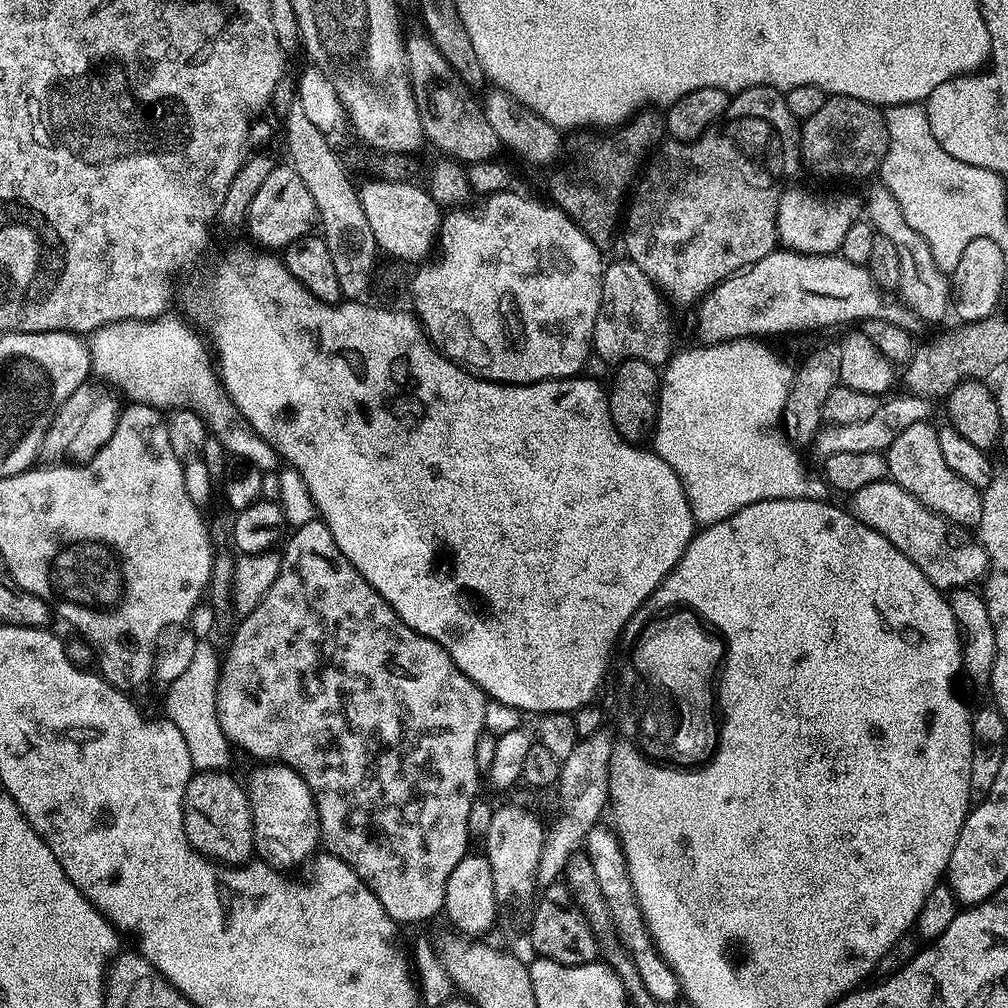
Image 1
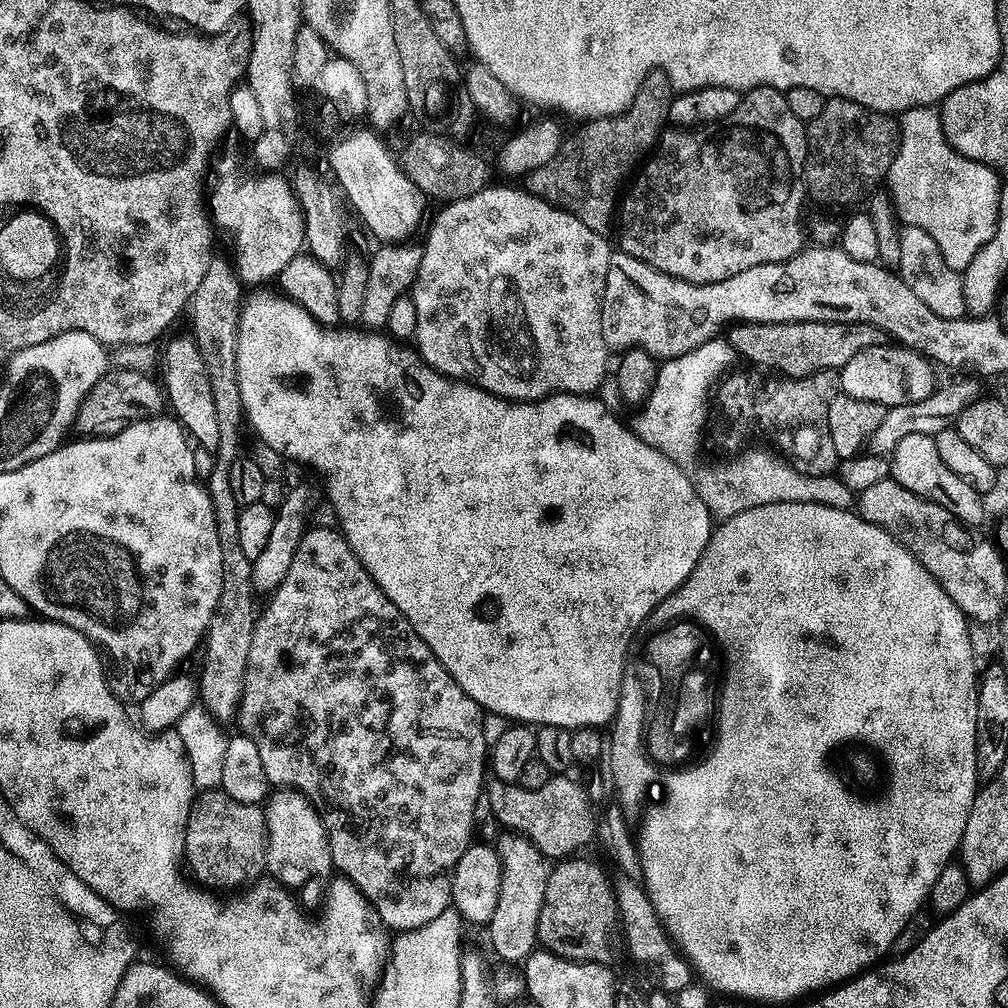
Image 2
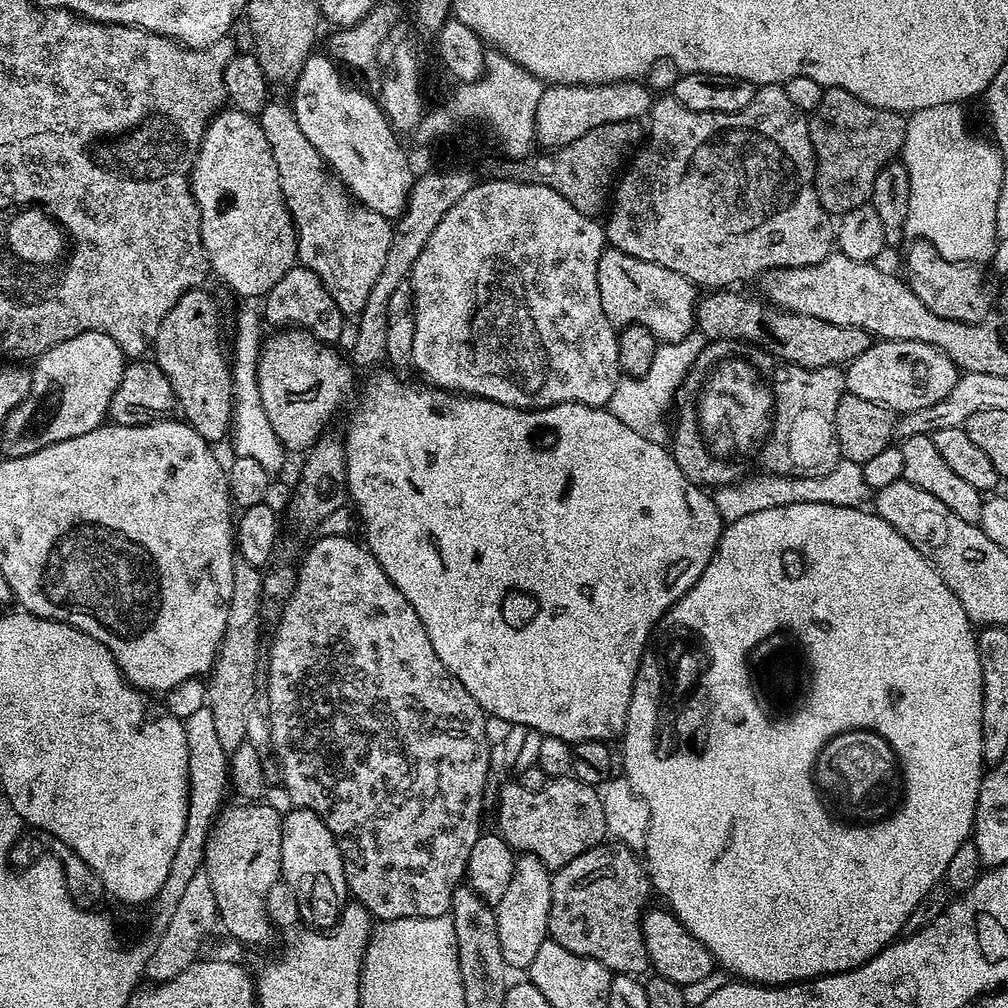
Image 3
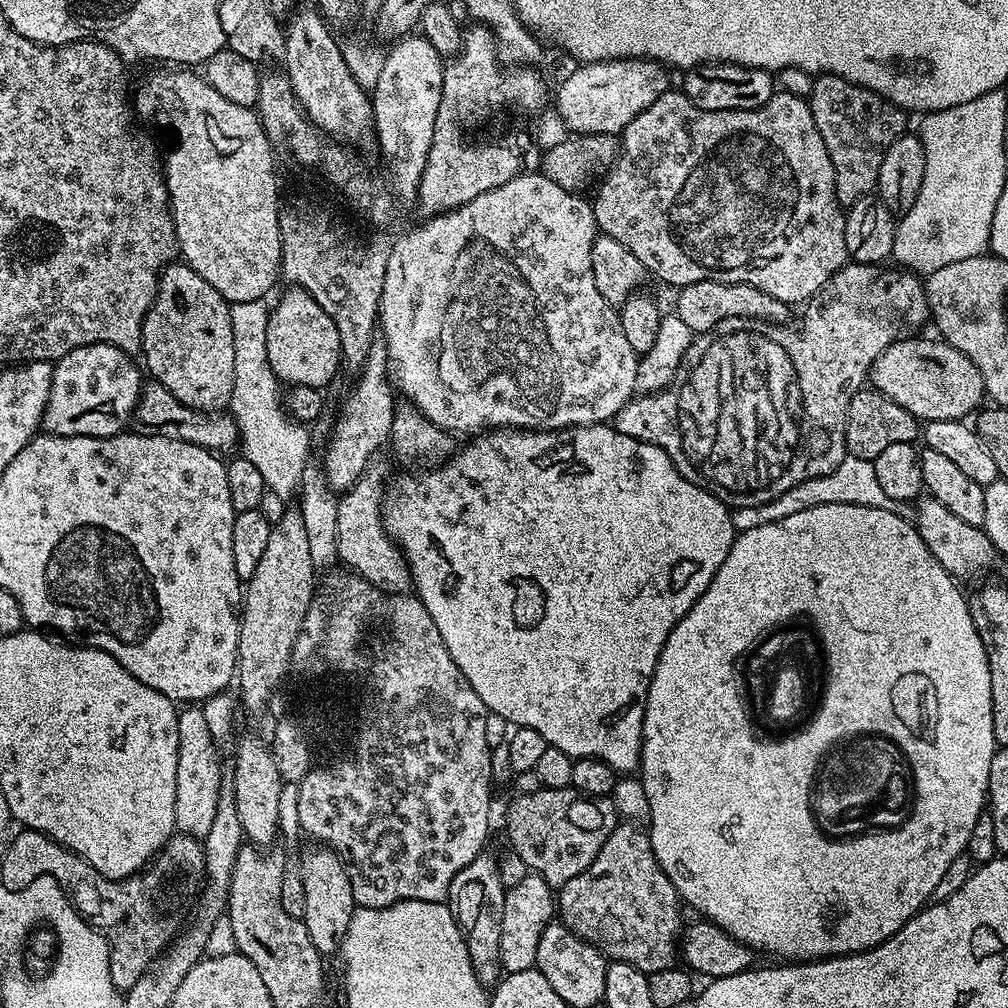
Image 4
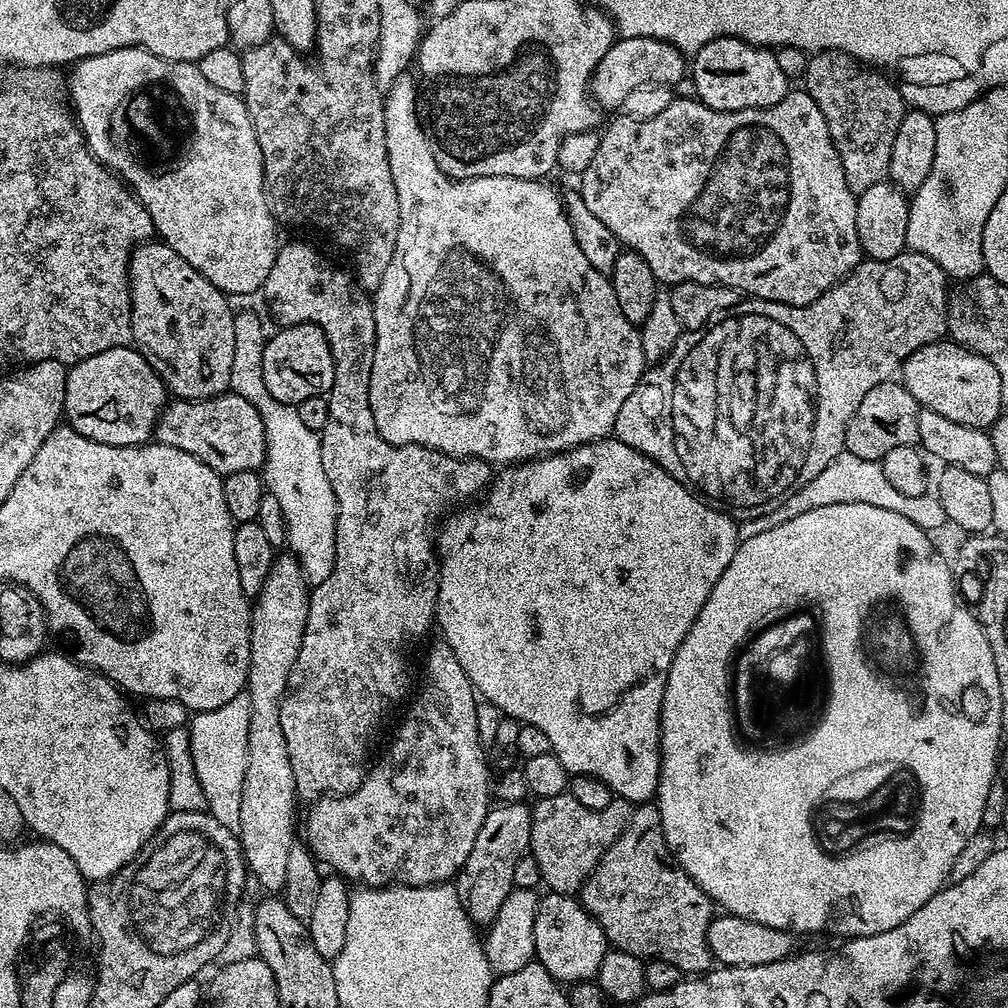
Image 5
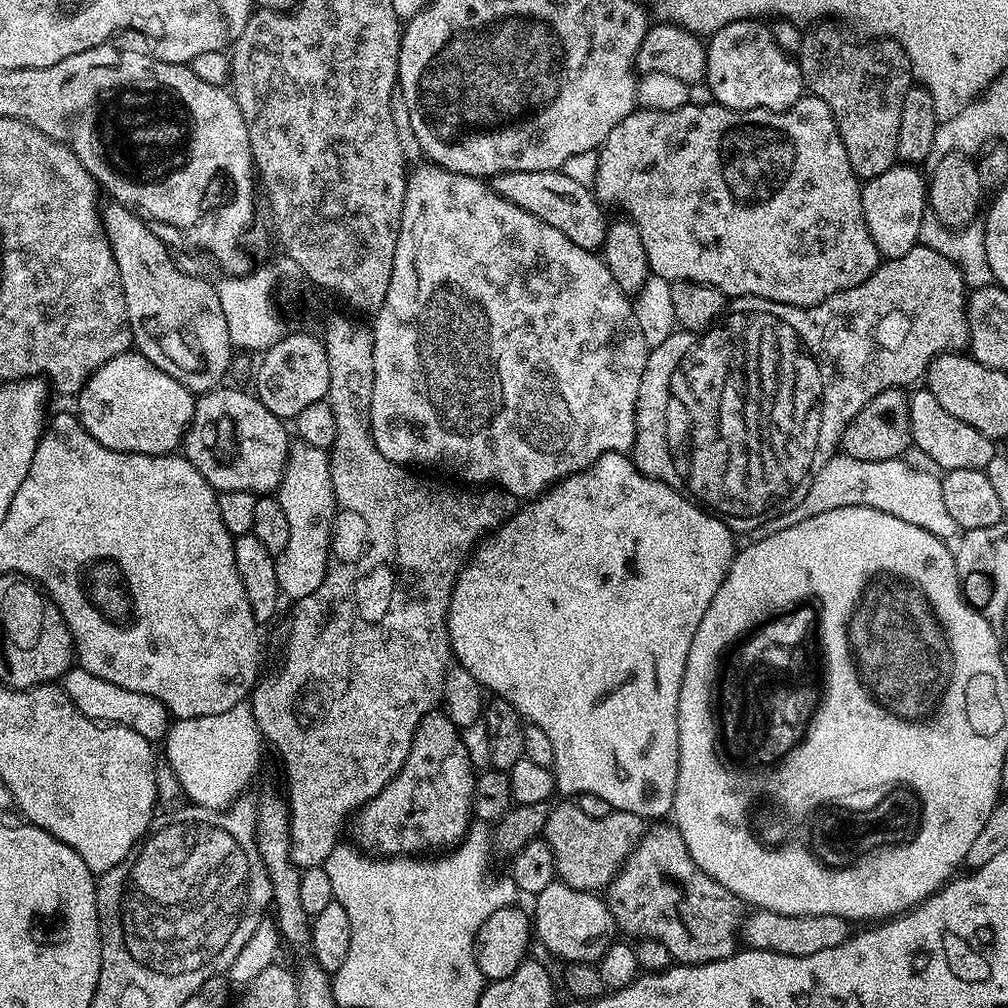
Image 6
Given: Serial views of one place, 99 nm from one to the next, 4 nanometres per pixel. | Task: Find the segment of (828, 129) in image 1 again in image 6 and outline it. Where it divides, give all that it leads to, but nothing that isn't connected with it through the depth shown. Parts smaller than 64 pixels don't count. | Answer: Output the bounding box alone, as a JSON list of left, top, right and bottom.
[798,22,914,181]

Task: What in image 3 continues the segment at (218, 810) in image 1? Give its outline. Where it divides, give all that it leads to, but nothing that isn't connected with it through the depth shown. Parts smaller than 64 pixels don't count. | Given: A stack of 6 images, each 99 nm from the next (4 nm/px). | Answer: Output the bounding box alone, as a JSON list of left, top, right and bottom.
[202,802,282,944]

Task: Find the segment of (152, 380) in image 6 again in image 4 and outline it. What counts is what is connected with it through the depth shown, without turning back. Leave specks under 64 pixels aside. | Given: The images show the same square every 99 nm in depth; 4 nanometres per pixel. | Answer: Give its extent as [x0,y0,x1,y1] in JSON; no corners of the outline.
[42,344,142,436]

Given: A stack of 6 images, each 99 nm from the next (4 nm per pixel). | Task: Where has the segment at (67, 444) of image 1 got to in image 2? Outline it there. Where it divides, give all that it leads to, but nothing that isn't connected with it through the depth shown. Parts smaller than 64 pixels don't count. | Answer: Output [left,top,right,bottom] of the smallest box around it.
[74,370,165,436]

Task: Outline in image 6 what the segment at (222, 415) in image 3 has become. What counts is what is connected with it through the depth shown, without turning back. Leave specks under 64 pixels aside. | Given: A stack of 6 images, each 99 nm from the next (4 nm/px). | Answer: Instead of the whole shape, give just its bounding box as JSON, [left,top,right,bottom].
[102,203,234,394]

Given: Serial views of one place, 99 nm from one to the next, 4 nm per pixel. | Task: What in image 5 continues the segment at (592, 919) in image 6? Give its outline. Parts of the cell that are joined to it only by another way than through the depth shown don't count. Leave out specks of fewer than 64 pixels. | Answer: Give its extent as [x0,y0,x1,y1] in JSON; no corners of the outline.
[534,891,610,986]

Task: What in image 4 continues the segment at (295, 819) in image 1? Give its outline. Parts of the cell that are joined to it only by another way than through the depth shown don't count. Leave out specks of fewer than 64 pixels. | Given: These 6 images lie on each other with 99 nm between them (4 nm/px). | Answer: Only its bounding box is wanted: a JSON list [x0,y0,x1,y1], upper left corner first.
[298,846,357,954]

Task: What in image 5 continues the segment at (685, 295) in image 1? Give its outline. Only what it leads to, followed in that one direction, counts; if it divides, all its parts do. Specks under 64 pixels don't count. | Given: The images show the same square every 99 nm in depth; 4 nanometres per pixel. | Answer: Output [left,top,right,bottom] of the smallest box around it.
[578,90,862,308]

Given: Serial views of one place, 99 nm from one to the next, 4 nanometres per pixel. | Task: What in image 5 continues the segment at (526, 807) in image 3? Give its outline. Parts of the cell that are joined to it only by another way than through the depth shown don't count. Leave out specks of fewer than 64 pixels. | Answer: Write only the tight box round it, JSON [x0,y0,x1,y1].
[530,792,633,895]

